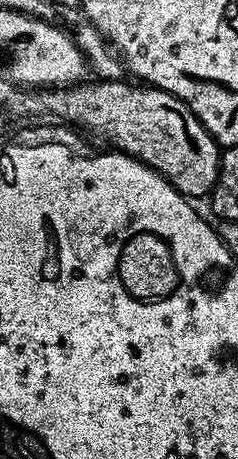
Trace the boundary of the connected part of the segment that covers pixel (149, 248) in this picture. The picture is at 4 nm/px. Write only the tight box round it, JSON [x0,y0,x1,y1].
[113,230,215,306]

